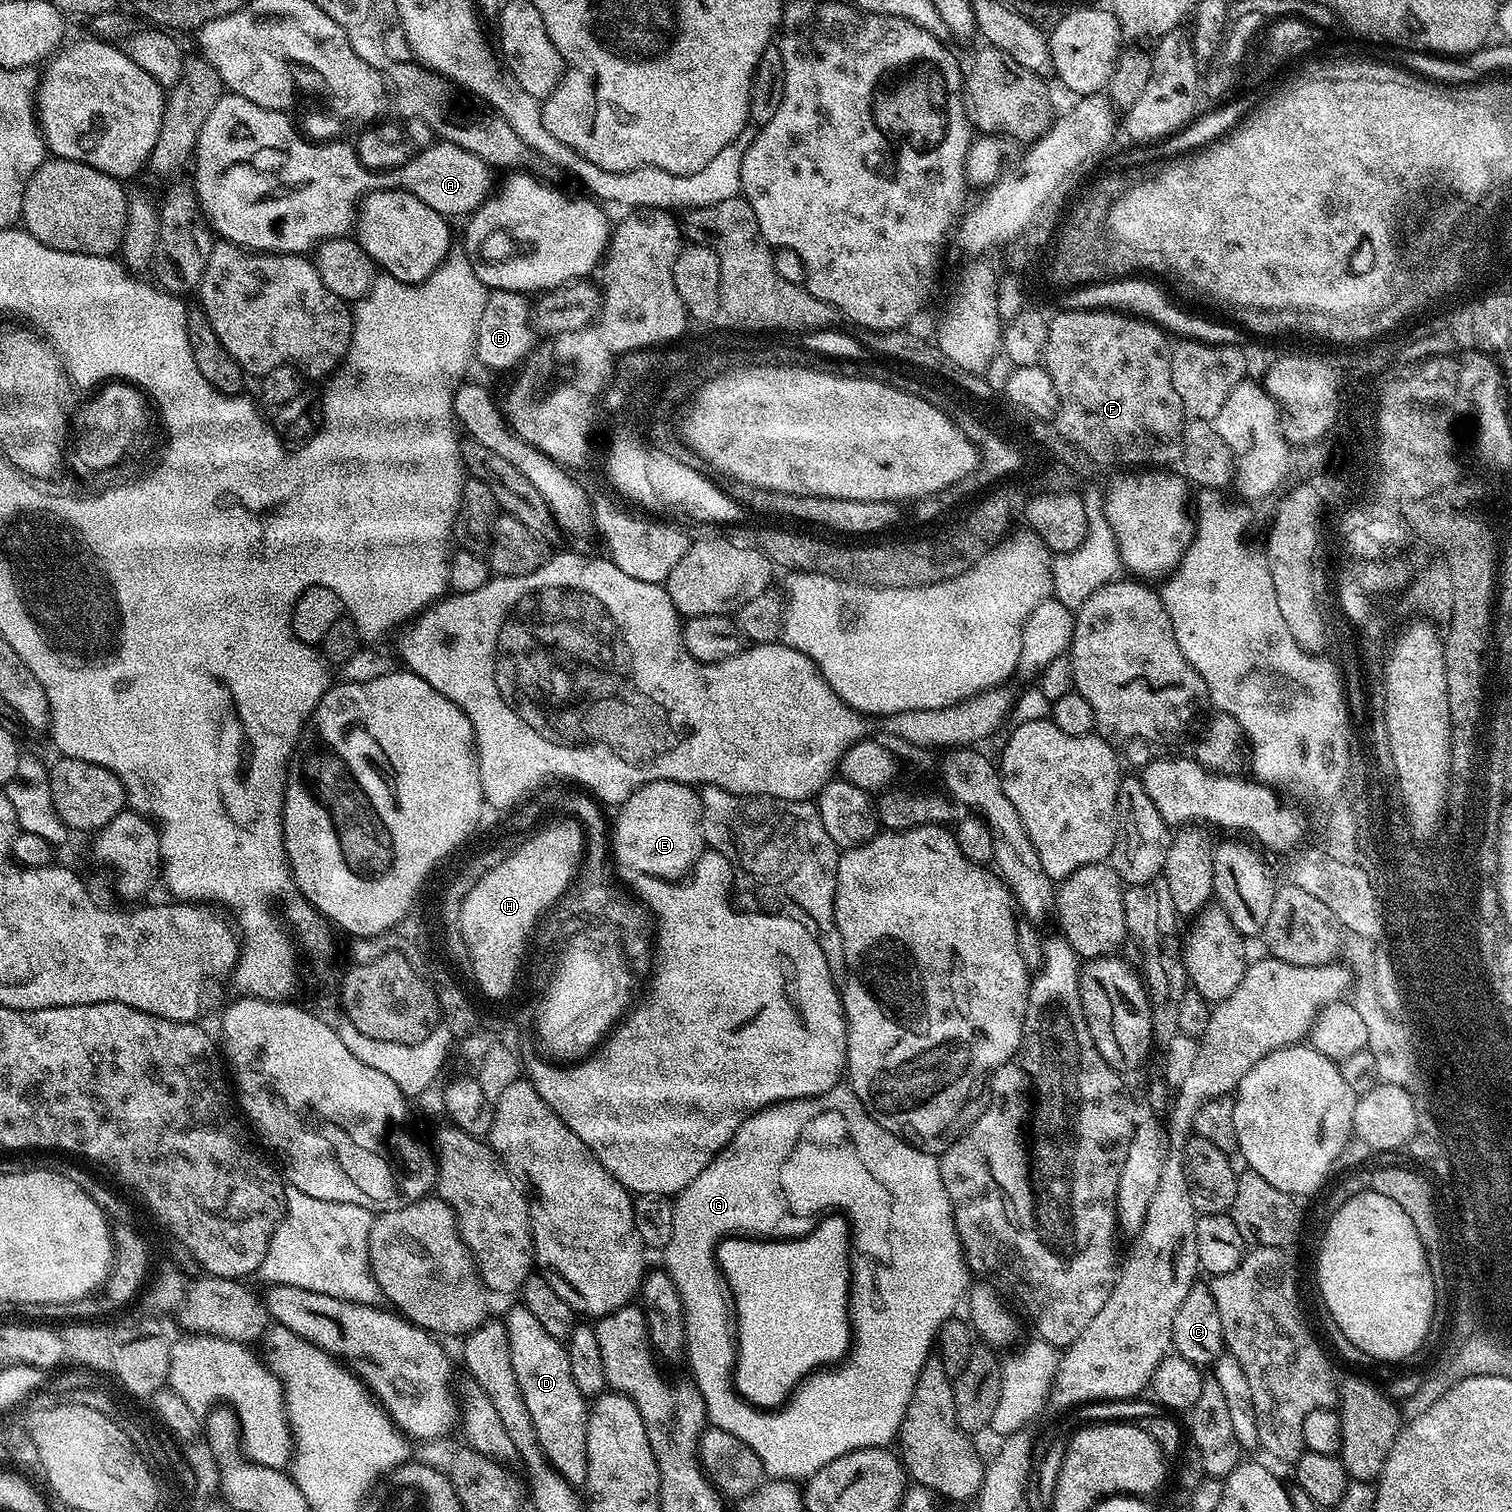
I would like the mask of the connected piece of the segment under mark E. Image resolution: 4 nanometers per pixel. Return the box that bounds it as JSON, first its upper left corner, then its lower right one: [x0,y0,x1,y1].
[610,780,705,881]

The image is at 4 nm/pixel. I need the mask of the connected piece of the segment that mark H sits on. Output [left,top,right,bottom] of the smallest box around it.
[458,818,584,995]

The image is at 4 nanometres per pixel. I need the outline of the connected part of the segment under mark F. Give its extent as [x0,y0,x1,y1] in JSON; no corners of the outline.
[1042,309,1186,466]

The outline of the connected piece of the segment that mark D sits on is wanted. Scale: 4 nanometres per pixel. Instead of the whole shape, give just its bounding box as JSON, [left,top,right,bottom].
[503,1306,589,1485]

